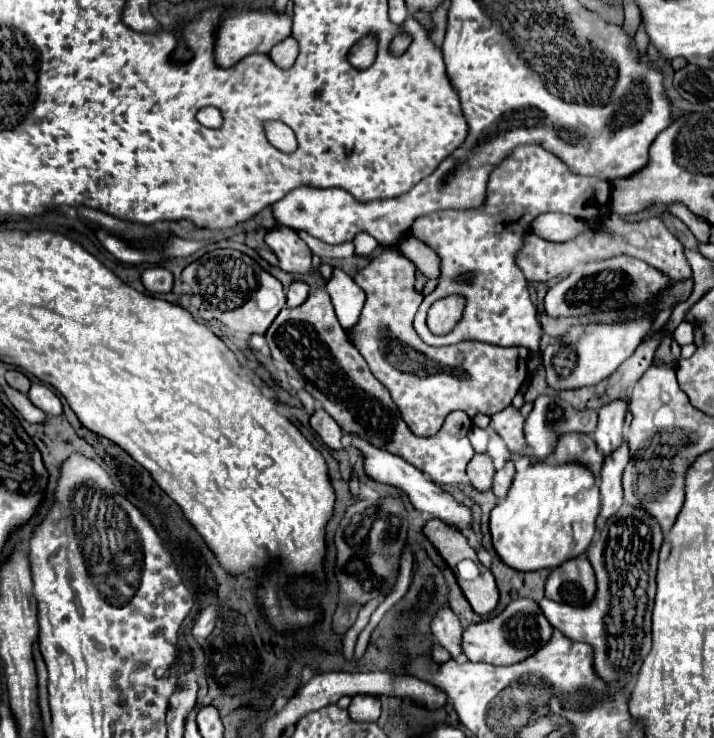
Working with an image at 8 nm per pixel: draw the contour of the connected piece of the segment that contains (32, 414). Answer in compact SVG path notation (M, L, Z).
M3 382L3 390L5 390L7 398L11 400L11 404L15 406L15 410L17 410L27 422L31 422L31 424L45 424L45 422L47 422L47 414L45 414L43 410L39 410L37 406L33 406L31 400L27 398L27 394L17 392L15 388L7 386L5 382Z

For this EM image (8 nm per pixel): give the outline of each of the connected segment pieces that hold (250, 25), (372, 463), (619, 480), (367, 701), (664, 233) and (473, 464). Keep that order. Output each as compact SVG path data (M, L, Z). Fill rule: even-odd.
M273 10L267 12L239 12L233 18L225 18L217 32L213 32L213 56L219 67L230 68L249 54L267 54L275 44L283 42L291 34L291 18L287 14L277 16Z
M351 436L351 444L357 446L363 454L365 454L365 472L377 480L377 482L383 482L383 484L391 484L395 488L399 488L401 492L405 492L411 500L411 504L415 506L415 510L419 512L427 512L431 518L437 518L449 526L455 526L457 530L467 530L471 528L471 522L473 522L473 512L469 506L457 502L449 492L441 490L439 484L431 482L429 478L425 478L425 474L421 470L417 470L415 466L411 466L409 462L385 452L385 450L375 450L375 446L369 446L369 442L357 438L357 436Z
M623 440L615 452L605 456L601 468L601 518L613 516L623 504L623 470L629 464L629 444Z
M367 694L353 696L353 702L349 706L349 716L353 720L375 722L379 714L381 714L381 702L375 696L367 696Z
M611 212L603 218L603 224L605 224L605 230L585 230L585 232L577 234L573 240L559 242L559 244L547 242L543 238L535 236L533 232L529 232L525 236L523 248L517 252L517 266L521 268L521 272L525 274L527 280L549 282L555 276L573 268L575 264L585 264L591 260L603 260L603 258L611 258L617 254L627 254L627 256L633 256L633 258L639 258L643 262L651 264L653 268L661 270L669 278L681 280L681 278L691 276L691 266L683 254L683 246L663 226L663 222L651 222L651 220L625 222L621 216Z
M475 454L467 464L467 476L477 490L489 490L493 482L495 466L489 454Z

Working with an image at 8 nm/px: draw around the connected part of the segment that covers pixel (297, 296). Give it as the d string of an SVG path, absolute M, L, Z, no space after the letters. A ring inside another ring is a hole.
M293 280L287 288L287 306L299 306L309 294L309 286L301 280Z

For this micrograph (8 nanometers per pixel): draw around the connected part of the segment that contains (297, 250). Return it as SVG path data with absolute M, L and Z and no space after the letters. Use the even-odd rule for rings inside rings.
M275 224L275 228L265 234L265 244L277 254L281 270L291 272L291 274L305 274L305 272L311 270L311 250L309 250L307 244L297 236L297 232L293 232L291 228L285 228L285 226Z

